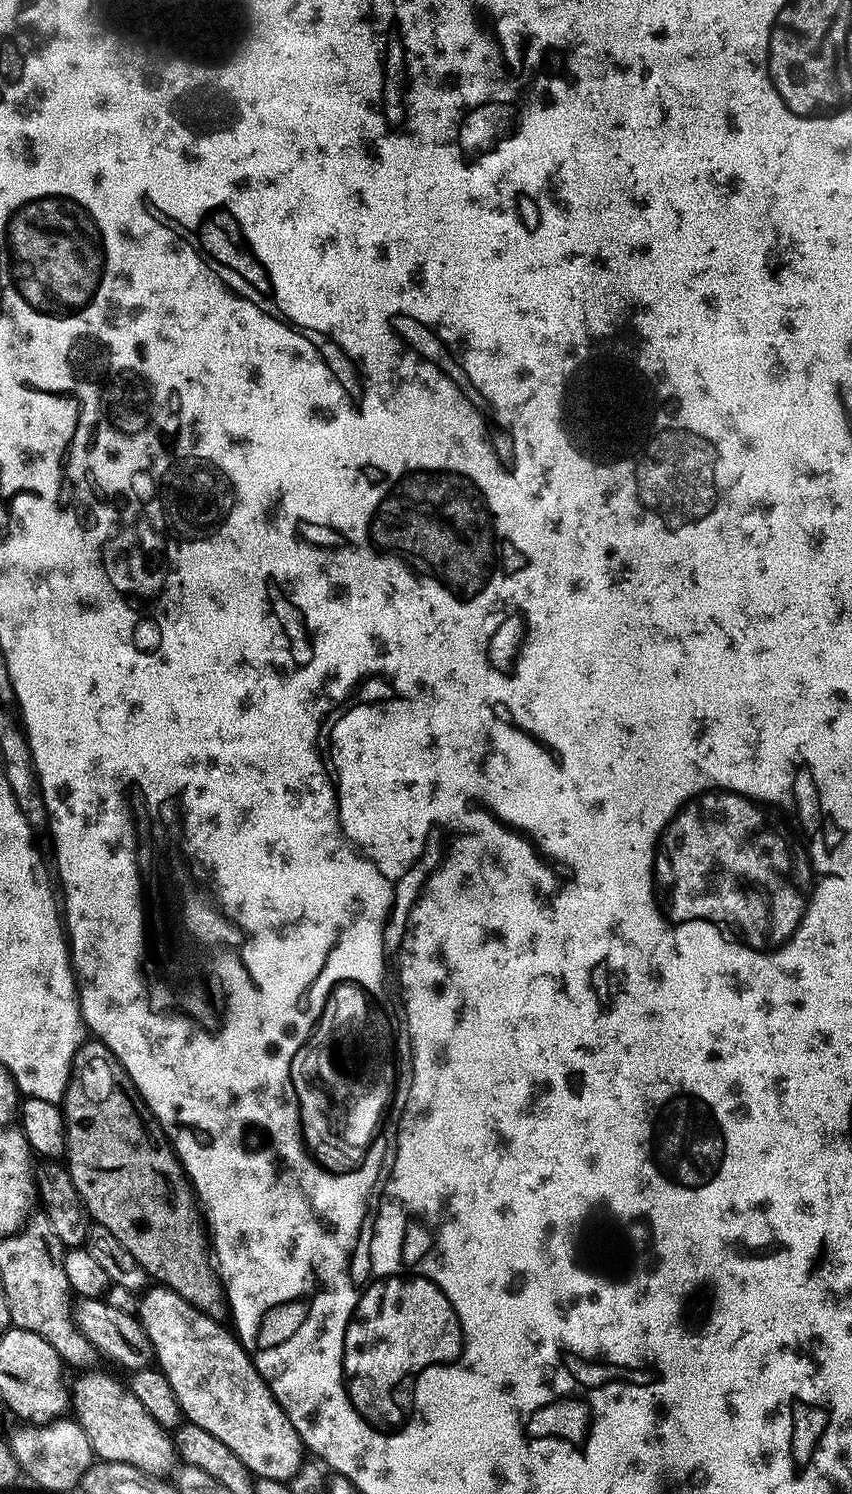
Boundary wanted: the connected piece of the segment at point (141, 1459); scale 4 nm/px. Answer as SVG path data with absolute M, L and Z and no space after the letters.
M81 1371L77 1375L80 1377L70 1384L70 1408L73 1413L76 1411L76 1423L82 1426L86 1438L90 1438L93 1453L100 1460L138 1466L138 1470L149 1472L152 1476L163 1477L171 1473L177 1467L178 1457L169 1429L146 1414L146 1406L134 1398L123 1379L115 1380L104 1372L96 1371Z

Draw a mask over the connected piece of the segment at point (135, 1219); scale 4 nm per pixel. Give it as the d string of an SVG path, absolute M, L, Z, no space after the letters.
M85 1039L70 1058L71 1068L72 1073L69 1076L67 1073L62 1088L66 1167L87 1215L95 1223L106 1226L106 1230L110 1230L110 1234L114 1234L114 1238L134 1254L138 1266L142 1266L157 1285L174 1290L174 1294L186 1298L186 1302L202 1310L202 1314L223 1321L228 1316L228 1306L224 1286L216 1274L202 1213L188 1183L188 1175L167 1136L161 1132L159 1122L136 1091L130 1074L126 1074L118 1058L114 1058L101 1040Z

